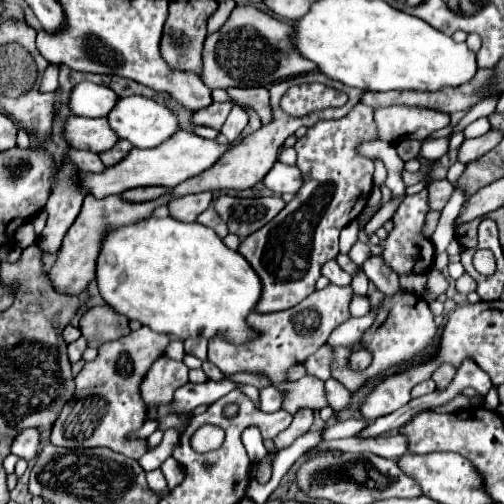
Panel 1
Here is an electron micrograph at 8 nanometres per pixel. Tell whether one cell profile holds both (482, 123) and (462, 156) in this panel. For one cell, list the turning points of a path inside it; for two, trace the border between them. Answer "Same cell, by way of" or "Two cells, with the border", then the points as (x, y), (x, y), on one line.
Two cells, with the border (466, 139), (478, 138), (479, 136), (483, 136), (483, 134), (489, 132), (490, 129)

